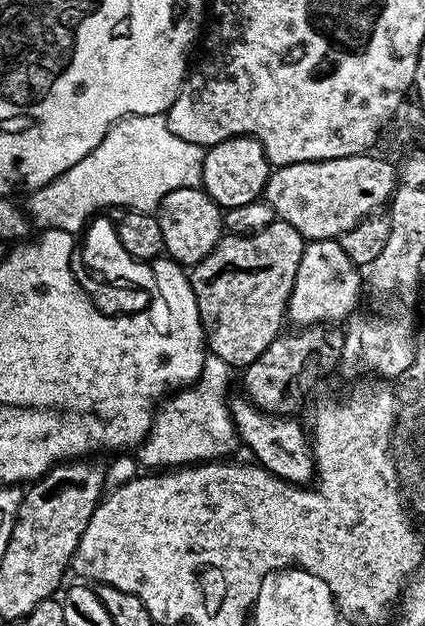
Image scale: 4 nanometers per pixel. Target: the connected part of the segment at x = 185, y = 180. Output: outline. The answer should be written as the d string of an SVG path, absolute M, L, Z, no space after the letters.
M139 115L125 117L116 121L103 135L99 147L91 151L91 155L83 155L75 167L63 171L51 183L42 189L35 189L28 194L27 212L38 226L46 229L62 229L77 235L86 228L87 222L102 211L109 211L112 205L122 205L121 209L152 214L161 205L161 200L171 191L195 189L201 185L203 175L203 159L205 149L195 143L187 143L187 139L179 139L175 131L171 131L168 120L162 115Z

